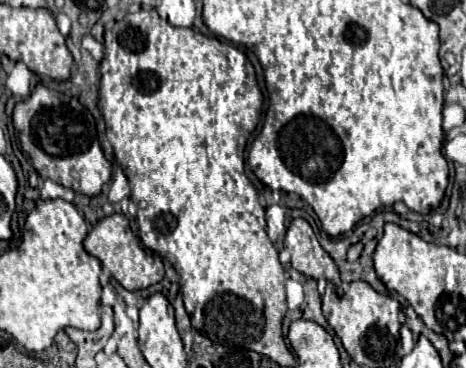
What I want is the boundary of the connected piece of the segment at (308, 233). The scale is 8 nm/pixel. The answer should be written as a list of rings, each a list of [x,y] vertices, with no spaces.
[[[294,219],[284,237],[284,245],[292,255],[292,267],[312,279],[320,279],[326,273],[326,251],[320,247],[310,223],[306,219]]]

